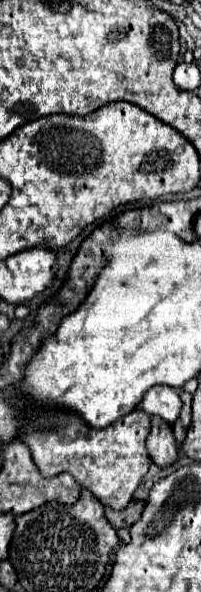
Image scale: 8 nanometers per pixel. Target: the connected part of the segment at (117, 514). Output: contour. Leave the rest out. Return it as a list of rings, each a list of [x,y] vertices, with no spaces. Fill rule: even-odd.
[[[132,499],[132,503],[128,503],[128,507],[124,507],[122,511],[116,511],[112,507],[106,507],[106,519],[112,523],[114,529],[120,529],[120,527],[130,527],[134,521],[140,519],[142,515],[142,509],[144,509],[144,501],[138,501],[138,499]]]

